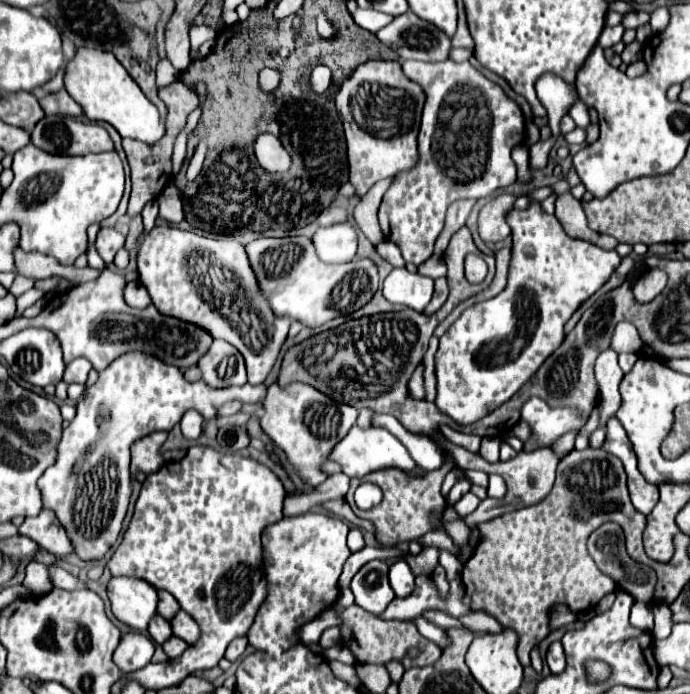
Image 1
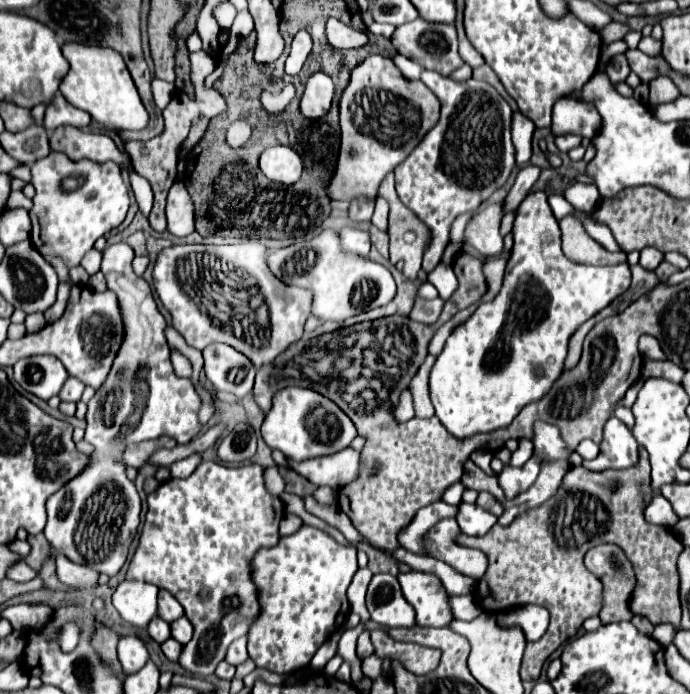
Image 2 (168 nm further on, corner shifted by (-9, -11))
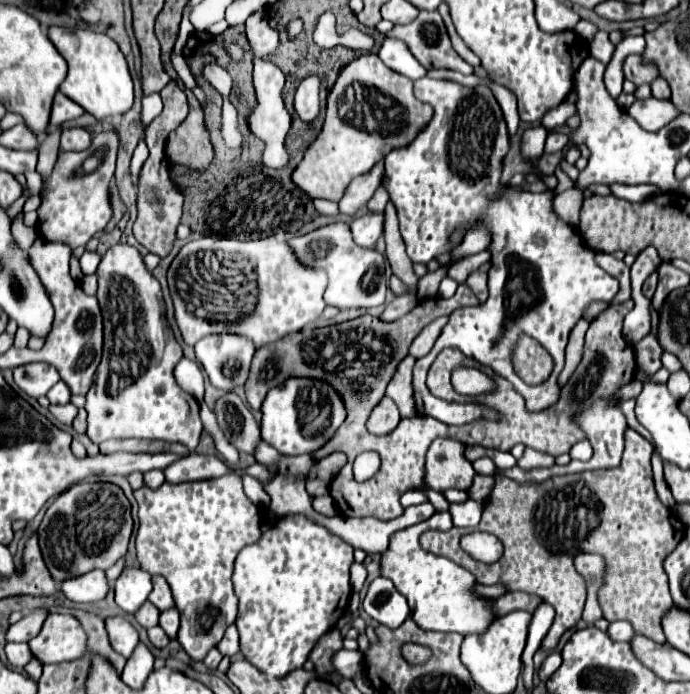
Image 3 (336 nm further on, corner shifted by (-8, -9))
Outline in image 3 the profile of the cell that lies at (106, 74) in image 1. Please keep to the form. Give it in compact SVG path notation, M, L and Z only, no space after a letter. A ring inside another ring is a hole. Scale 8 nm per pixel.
M59 26L49 28L49 40L55 44L59 54L67 60L69 72L61 84L61 92L73 98L85 112L103 120L107 116L123 116L133 106L133 80L129 66L119 46L105 34L91 30L65 30Z

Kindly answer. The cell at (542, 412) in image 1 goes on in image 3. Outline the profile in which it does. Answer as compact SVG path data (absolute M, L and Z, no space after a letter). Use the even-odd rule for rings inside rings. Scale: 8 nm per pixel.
M477 474L477 476L475 476L475 482L473 482L471 490L469 490L469 496L471 496L473 500L477 500L477 502L483 502L483 500L491 494L493 486L495 486L495 478L493 478L493 476Z

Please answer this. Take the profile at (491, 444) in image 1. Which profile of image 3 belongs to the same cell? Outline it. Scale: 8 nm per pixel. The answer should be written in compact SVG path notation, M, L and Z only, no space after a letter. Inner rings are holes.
M487 456L475 460L473 466L475 466L477 474L489 474L489 476L491 476L491 474L495 472L495 462L491 462L491 458L487 458Z

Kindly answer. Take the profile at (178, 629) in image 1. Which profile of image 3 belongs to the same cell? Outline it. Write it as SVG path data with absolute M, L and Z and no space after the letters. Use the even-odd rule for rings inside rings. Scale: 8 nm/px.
M175 608L161 612L159 626L167 632L169 638L177 638L177 632L179 632L179 612Z

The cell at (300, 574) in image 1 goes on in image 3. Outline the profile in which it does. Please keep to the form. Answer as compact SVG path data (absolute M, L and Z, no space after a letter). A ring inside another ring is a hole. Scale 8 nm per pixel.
M285 516L269 528L259 542L245 546L237 560L233 572L233 586L239 598L237 630L241 636L241 652L247 662L257 666L263 674L283 678L291 670L297 670L309 658L315 642L329 632L337 620L347 612L351 584L349 566L353 562L353 548L339 536L331 534L327 528L307 520L305 516Z

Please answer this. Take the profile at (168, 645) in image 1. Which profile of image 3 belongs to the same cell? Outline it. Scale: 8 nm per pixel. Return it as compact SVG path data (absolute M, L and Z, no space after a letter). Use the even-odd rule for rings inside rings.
M155 626L153 630L147 630L147 632L149 632L149 640L155 648L165 648L171 642L171 638L165 634L165 630L161 626Z

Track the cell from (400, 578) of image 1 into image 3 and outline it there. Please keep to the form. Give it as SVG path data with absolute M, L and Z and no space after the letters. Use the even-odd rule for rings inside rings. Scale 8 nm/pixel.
M435 512L429 520L419 522L411 528L405 528L391 536L389 548L381 554L381 576L393 580L395 588L407 598L411 608L411 618L423 630L437 630L437 632L457 632L457 634L471 634L483 632L491 620L491 608L485 598L479 598L471 592L475 584L475 576L455 564L449 558L435 556L419 546L419 538L427 530L447 531L453 528L449 512Z

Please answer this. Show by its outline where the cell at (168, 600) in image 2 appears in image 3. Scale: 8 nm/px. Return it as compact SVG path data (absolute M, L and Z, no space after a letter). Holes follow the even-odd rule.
M153 576L153 592L149 594L149 602L155 604L159 610L175 608L173 594L171 594L171 590L169 590L169 584L167 584L167 580L163 580L161 576Z

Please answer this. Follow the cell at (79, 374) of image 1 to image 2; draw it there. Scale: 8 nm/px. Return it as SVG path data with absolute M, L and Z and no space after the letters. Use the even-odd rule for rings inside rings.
M68 378L66 382L64 382L64 386L62 386L62 390L58 392L58 398L62 400L62 402L78 402L80 400L80 396L82 396L82 392L84 392L84 384L80 384L80 380L72 380L72 378Z

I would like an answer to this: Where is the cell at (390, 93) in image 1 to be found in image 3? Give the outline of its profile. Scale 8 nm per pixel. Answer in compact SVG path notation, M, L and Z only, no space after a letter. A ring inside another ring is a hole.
M363 54L341 70L331 88L323 130L293 170L293 182L311 198L339 202L353 178L367 174L391 150L407 148L431 118L433 106L413 96L413 80L387 68L377 54Z

